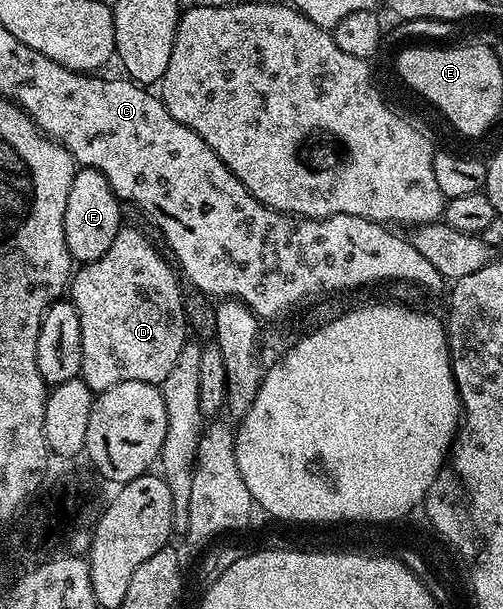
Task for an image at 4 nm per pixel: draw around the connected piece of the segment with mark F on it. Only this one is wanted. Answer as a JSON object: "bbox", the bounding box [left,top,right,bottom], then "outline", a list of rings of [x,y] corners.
{"bbox":[64,167,123,265],"outline":[[[90,167],[75,170],[74,180],[68,193],[68,205],[64,209],[64,237],[66,248],[70,250],[71,260],[75,264],[85,265],[96,262],[112,249],[118,232],[123,230],[122,207],[110,182],[98,171]]]}

